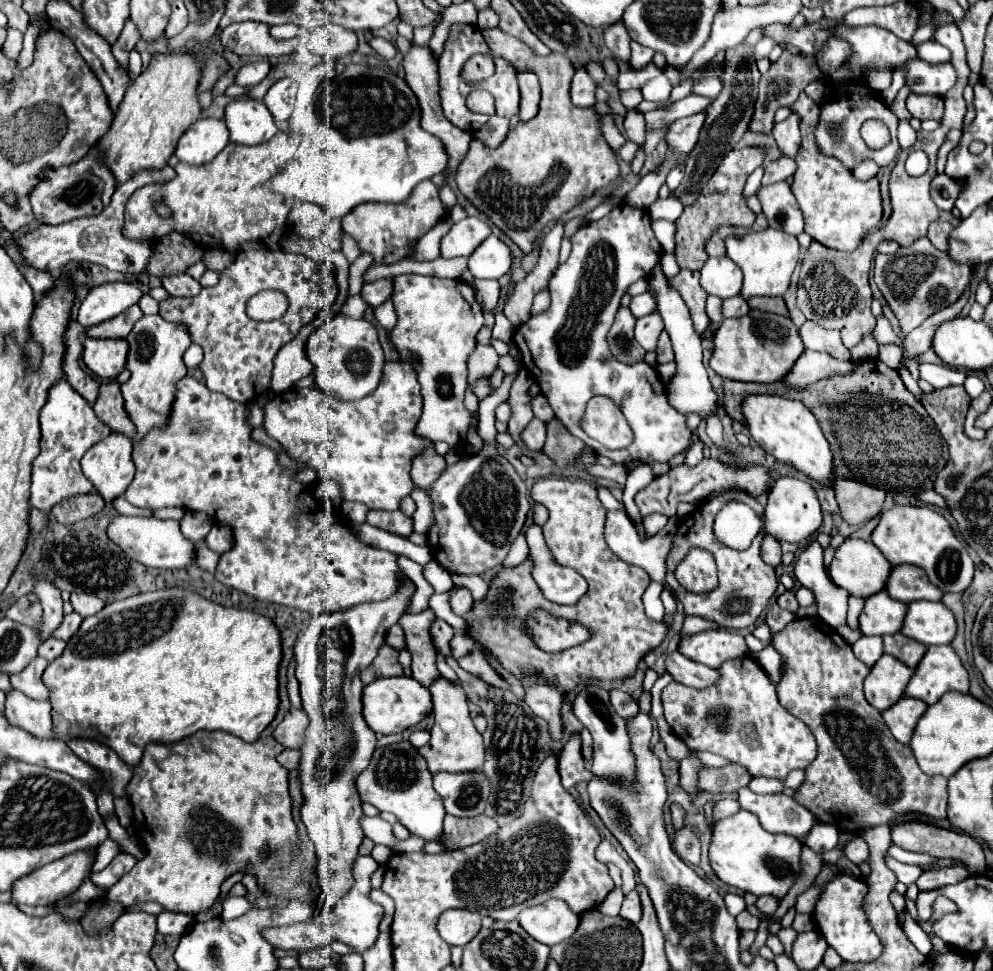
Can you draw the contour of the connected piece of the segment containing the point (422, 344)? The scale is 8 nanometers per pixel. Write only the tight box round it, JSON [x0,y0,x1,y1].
[390,274,484,446]

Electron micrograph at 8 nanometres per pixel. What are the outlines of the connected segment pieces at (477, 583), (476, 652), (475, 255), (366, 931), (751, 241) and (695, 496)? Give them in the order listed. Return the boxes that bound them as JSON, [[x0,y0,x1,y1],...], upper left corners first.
[[452,574,488,600],[458,646,508,690],[468,236,512,278],[332,888,382,954],[726,228,798,298],[634,458,772,516]]

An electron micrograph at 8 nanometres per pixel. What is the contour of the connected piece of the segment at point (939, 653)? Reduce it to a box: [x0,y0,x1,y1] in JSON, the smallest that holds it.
[904,646,968,704]

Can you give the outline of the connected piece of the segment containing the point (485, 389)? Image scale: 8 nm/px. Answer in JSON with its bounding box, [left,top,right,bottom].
[472,376,494,400]

